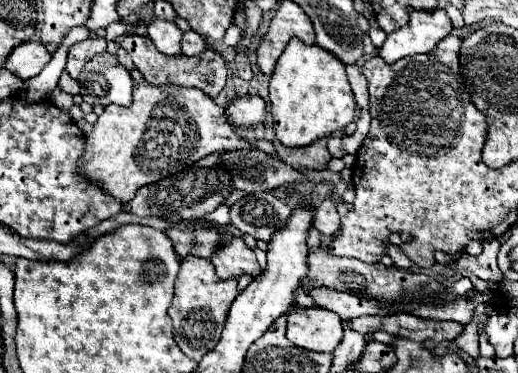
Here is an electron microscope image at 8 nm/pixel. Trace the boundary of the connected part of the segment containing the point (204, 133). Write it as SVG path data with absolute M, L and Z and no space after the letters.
M143 81L133 87L131 107L105 107L103 115L95 121L93 131L85 135L83 157L79 159L77 173L125 205L135 197L137 189L175 175L209 153L251 147L253 145L227 121L223 107L203 91L179 89L173 85L163 85L163 89L159 89Z

